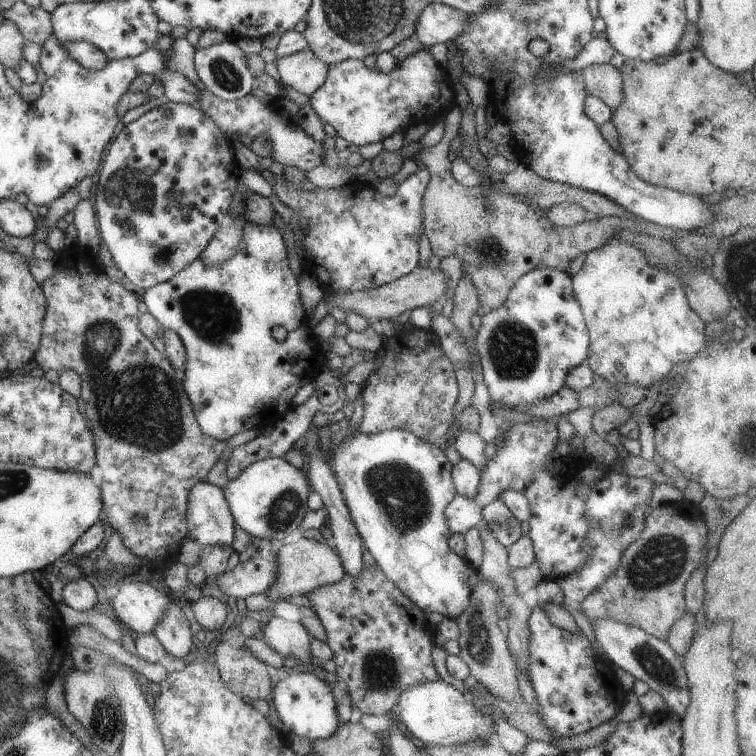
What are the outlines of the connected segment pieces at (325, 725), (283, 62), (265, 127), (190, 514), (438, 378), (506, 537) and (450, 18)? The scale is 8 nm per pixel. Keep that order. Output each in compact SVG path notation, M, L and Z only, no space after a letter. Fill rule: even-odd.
M297 672L283 674L280 681L272 688L272 695L271 710L277 714L281 724L289 730L289 733L293 732L297 736L314 741L327 740L337 730L339 720L332 687L315 675Z
M308 48L274 61L279 83L291 90L310 96L324 83L328 65L321 62Z
M204 89L197 91L197 102L199 102L199 110L205 116L209 116L227 136L230 134L243 134L243 136L248 136L249 140L253 140L259 134L265 134L267 140L271 142L270 156L272 160L283 166L293 166L293 168L299 168L299 170L307 172L323 162L321 142L309 138L294 121L283 122L275 109L270 108L269 105L261 104L251 94L242 96L237 100L224 101Z
M197 482L187 494L187 538L203 546L231 546L235 523L218 484Z
M405 328L401 331L397 331L395 336L391 338L387 338L387 340L382 341L382 348L384 351L384 357L379 364L379 366L375 367L375 370L372 374L369 374L367 378L364 380L360 394L362 397L362 405L363 405L363 415L361 418L361 422L357 424L357 428L351 432L346 433L347 435L352 434L377 434L379 432L383 432L389 429L399 429L399 430L407 430L414 434L417 438L424 440L427 443L433 443L435 440L439 440L439 438L443 438L445 434L447 434L447 430L449 430L449 426L453 422L453 406L455 406L456 398L458 396L458 388L457 388L457 381L455 376L454 367L451 364L451 361L445 353L439 347L439 340L436 334L430 330L417 330L415 328Z
M498 498L486 504L480 512L480 520L487 526L495 540L506 549L521 536L520 522Z
M431 1L417 16L414 33L425 47L438 42L451 42L465 30L465 15L451 6Z

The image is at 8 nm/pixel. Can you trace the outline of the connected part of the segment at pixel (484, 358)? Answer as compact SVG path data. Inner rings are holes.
M537 267L521 276L510 288L507 298L490 312L480 316L474 346L480 358L483 383L487 387L490 400L505 406L531 406L557 392L565 376L587 358L589 337L580 304L573 294L569 276L560 270Z

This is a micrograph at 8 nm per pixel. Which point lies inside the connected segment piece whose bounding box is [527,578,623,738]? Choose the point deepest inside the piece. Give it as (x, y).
(570, 688)

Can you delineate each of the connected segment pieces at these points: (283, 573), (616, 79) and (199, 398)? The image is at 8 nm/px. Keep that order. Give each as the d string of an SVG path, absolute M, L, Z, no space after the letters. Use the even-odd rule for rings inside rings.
M301 537L296 542L282 544L276 554L277 578L269 586L269 590L277 592L278 601L289 596L307 594L313 588L323 586L323 584L335 584L346 574L337 552L329 548L327 544L314 539Z
M610 63L591 64L580 70L584 78L585 92L602 100L611 110L621 104L623 80L618 69Z
M246 221L241 231L239 248L235 250L235 254L231 258L227 258L225 262L213 264L213 266L207 266L199 258L196 258L193 262L187 264L183 270L179 270L175 276L171 276L169 280L155 284L155 286L151 286L151 288L138 293L140 299L145 303L146 310L158 322L158 325L162 326L163 329L170 329L175 332L183 343L186 361L182 385L190 400L195 420L201 432L205 436L209 436L209 438L226 441L228 438L244 430L273 426L282 416L289 412L292 407L293 396L295 396L295 392L299 390L299 387L315 379L321 370L321 366L326 364L328 354L319 352L317 340L313 338L312 329L306 321L307 317L304 315L304 310L301 306L297 287L298 280L291 273L287 260L287 252L285 252L285 245L283 244L280 230L276 229L273 225L263 226ZM275 326L282 327L286 331L286 336L281 342L276 341L271 336L271 330Z

